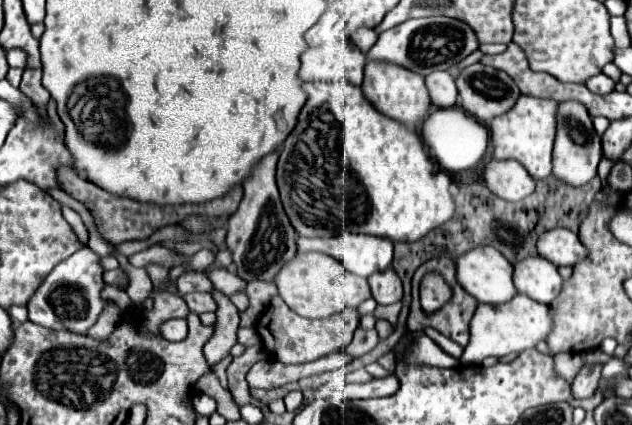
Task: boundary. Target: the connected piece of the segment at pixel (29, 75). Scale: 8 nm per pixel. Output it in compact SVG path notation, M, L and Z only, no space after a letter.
M35 68L35 70L25 70L19 90L21 90L27 98L31 98L31 102L35 102L41 110L43 110L43 106L47 104L47 100L51 98L51 96L47 94L45 86L41 84L41 68Z

